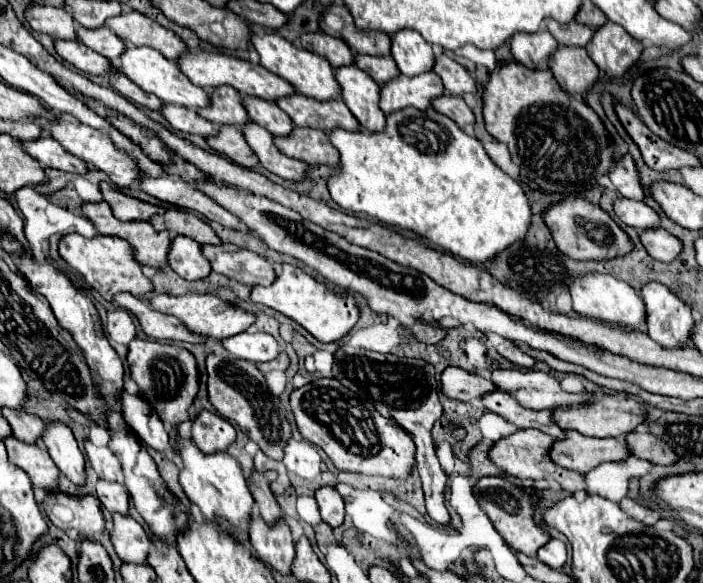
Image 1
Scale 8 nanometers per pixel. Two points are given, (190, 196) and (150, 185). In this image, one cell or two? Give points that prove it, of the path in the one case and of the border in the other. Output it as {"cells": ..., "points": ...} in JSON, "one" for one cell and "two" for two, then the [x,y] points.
{"cells":"one","points":[[170,189]]}

